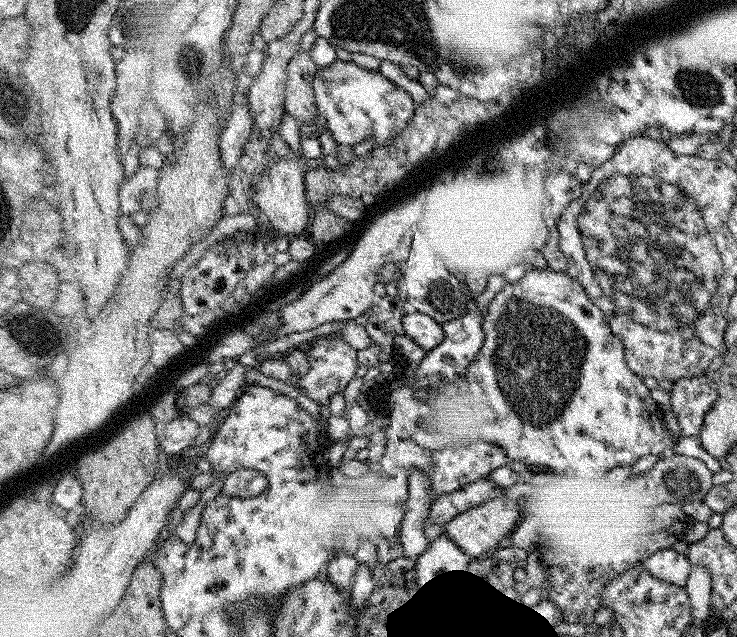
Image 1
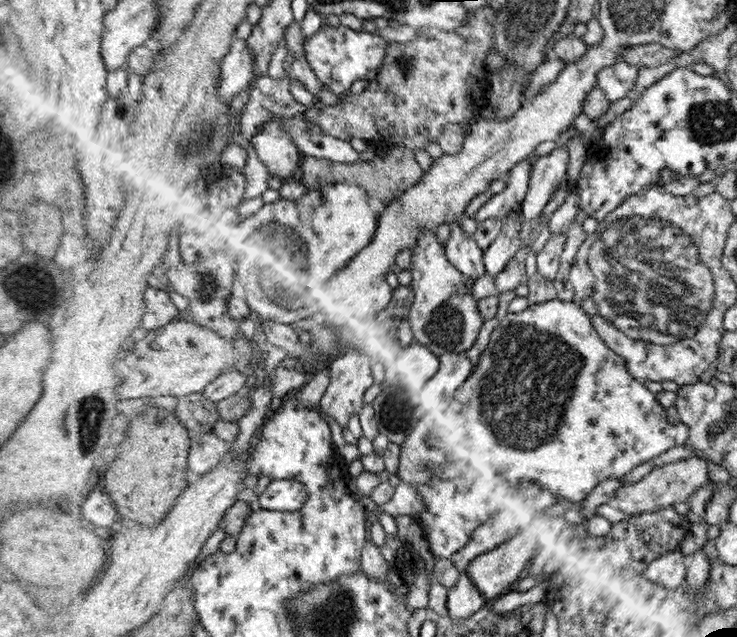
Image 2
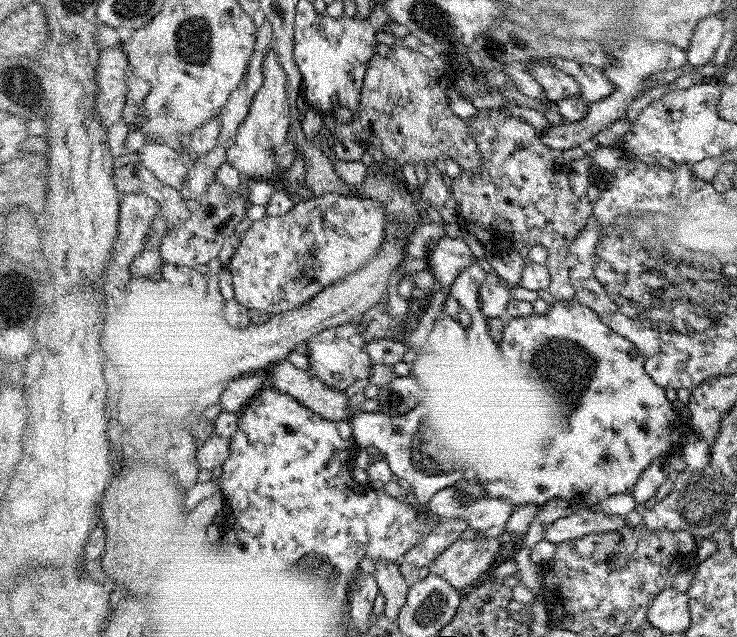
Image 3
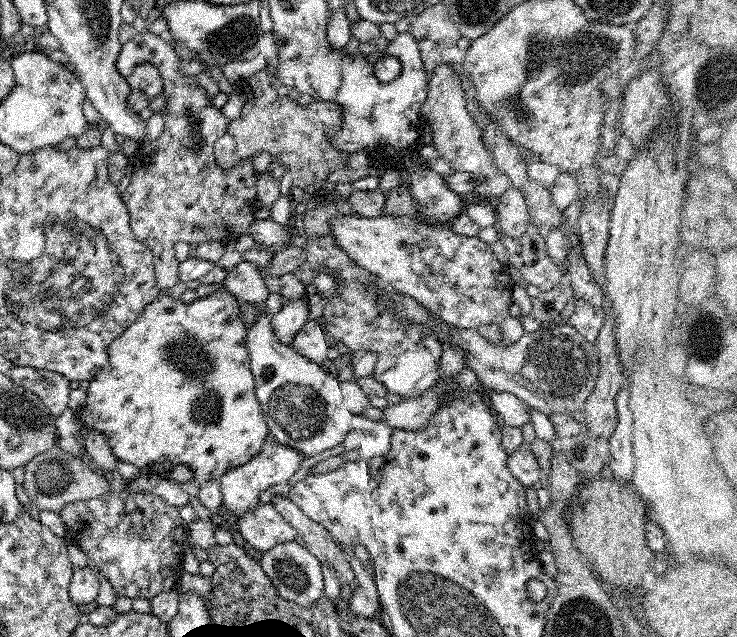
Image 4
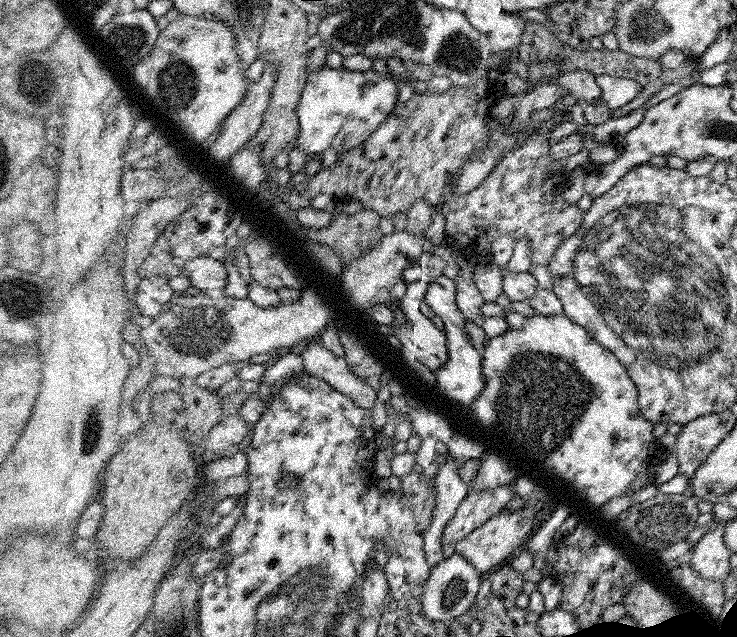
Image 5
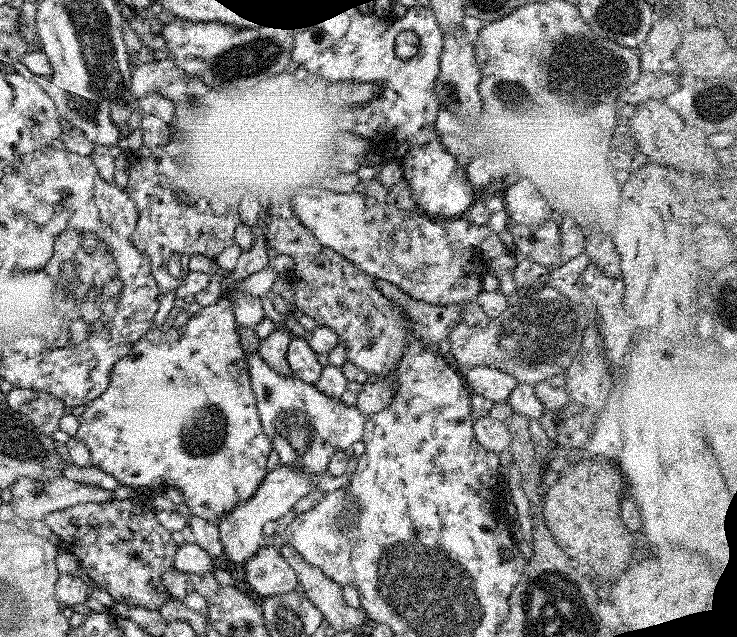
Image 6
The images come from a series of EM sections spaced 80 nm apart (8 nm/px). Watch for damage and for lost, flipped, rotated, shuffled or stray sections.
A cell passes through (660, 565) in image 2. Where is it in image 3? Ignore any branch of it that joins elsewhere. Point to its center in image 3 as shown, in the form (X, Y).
(670, 613)

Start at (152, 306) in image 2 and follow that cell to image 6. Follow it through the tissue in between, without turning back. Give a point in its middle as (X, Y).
(607, 292)

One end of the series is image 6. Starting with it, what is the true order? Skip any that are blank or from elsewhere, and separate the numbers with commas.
6, 4, 3, 5, 1, 2

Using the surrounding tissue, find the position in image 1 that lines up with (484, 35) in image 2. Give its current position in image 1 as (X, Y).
(525, 64)

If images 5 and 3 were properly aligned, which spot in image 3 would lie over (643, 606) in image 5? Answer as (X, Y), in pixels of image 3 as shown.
(644, 636)

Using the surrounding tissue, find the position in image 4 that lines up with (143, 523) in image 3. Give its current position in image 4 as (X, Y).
(606, 523)

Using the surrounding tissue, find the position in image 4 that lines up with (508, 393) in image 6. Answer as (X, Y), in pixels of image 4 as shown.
(535, 423)

